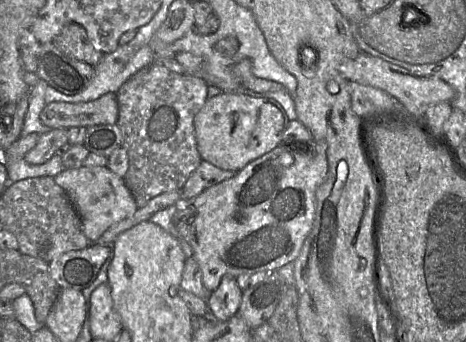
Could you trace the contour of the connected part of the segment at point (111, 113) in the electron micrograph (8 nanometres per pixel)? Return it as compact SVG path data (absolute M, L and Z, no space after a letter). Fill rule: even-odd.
M106 93L96 100L82 103L54 101L45 105L40 120L50 128L89 127L115 124L118 121L117 94Z

